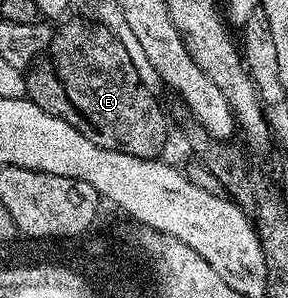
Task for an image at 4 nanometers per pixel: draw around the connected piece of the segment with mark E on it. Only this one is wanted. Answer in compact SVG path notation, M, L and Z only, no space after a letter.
M95 19L90 21L71 21L68 25L58 26L57 32L51 41L50 49L55 52L55 65L59 65L59 77L63 77L63 85L67 85L67 97L71 97L71 101L75 101L75 105L79 105L79 109L83 109L83 113L87 113L87 117L91 117L91 121L95 121L95 125L87 125L87 138L93 143L97 143L103 149L112 149L113 151L121 151L125 155L133 155L134 157L158 158L159 153L163 149L163 144L167 141L167 117L163 114L163 109L159 106L159 101L153 94L147 90L148 82L137 71L137 67L133 67L133 59L129 59L128 53L121 43L118 42L117 35Z

